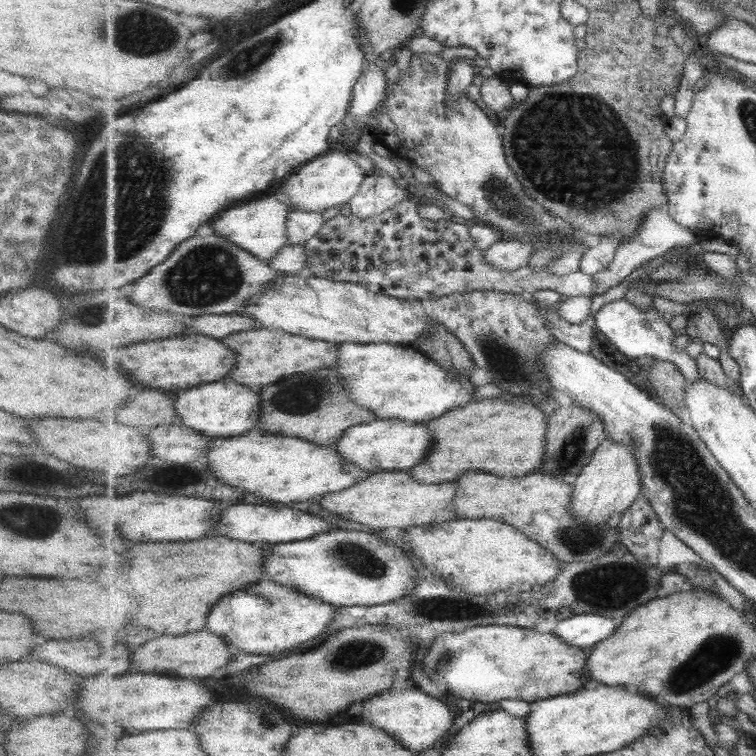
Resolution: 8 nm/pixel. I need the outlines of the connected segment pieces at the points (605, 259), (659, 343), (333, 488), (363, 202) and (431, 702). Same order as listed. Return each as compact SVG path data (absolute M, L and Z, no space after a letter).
M620 232L613 236L600 237L599 243L583 254L579 262L580 272L592 276L607 268L616 255L616 248L621 244L621 238Z
M622 298L618 301L605 303L592 320L596 322L596 329L618 349L620 353L635 362L644 357L655 357L658 360L667 360L675 363L685 375L687 382L693 384L700 380L701 374L697 373L699 366L697 360L691 358L685 351L679 353L673 349L673 339L678 335L669 328L669 319L665 319L662 314L652 307L651 310L643 312Z
M258 427L241 436L211 439L206 457L213 477L273 502L305 502L347 490L372 475L345 461L331 447L308 439L271 434Z
M371 174L365 177L363 185L349 206L351 213L361 219L375 218L393 209L412 196L411 190L403 190L391 176Z
M385 690L384 692L385 694L379 694L377 698L369 698L369 702L365 702L365 710L361 712L361 718L365 718L367 724L376 726L387 735L393 736L401 746L411 751L420 753L431 748L441 738L445 738L445 734L453 726L451 708L445 702L425 692L419 690Z

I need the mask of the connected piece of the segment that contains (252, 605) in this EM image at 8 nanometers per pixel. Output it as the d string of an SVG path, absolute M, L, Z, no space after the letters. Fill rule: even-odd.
M263 578L253 586L225 595L213 606L208 616L209 628L220 636L236 652L247 654L289 654L293 648L305 642L319 642L319 636L327 630L335 618L337 607L311 595L303 594L295 588L283 586L279 582L269 582Z

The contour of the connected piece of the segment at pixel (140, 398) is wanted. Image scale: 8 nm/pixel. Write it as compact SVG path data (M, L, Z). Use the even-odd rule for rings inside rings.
M149 389L141 394L135 392L124 406L127 426L173 425L179 421L175 400L162 390Z

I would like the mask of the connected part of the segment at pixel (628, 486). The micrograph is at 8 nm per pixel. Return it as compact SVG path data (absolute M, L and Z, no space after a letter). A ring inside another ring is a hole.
M607 438L596 450L591 462L583 468L581 475L573 482L570 510L576 516L576 520L586 526L617 522L639 498L639 494L642 494L644 485L640 480L641 468L636 461L635 453L630 448Z

